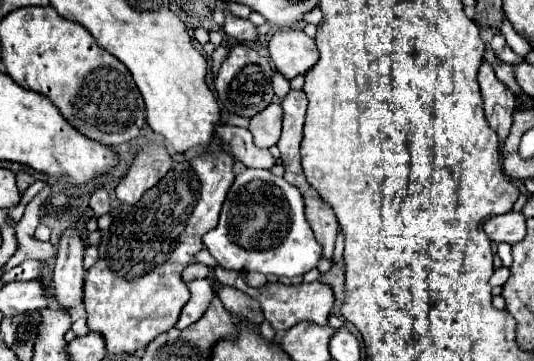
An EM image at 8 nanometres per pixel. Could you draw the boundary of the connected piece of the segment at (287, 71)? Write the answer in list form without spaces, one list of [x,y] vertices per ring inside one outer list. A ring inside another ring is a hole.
[[[304,30],[274,32],[268,42],[268,52],[276,70],[288,80],[306,74],[306,70],[310,70],[318,60],[316,44],[304,34]]]

